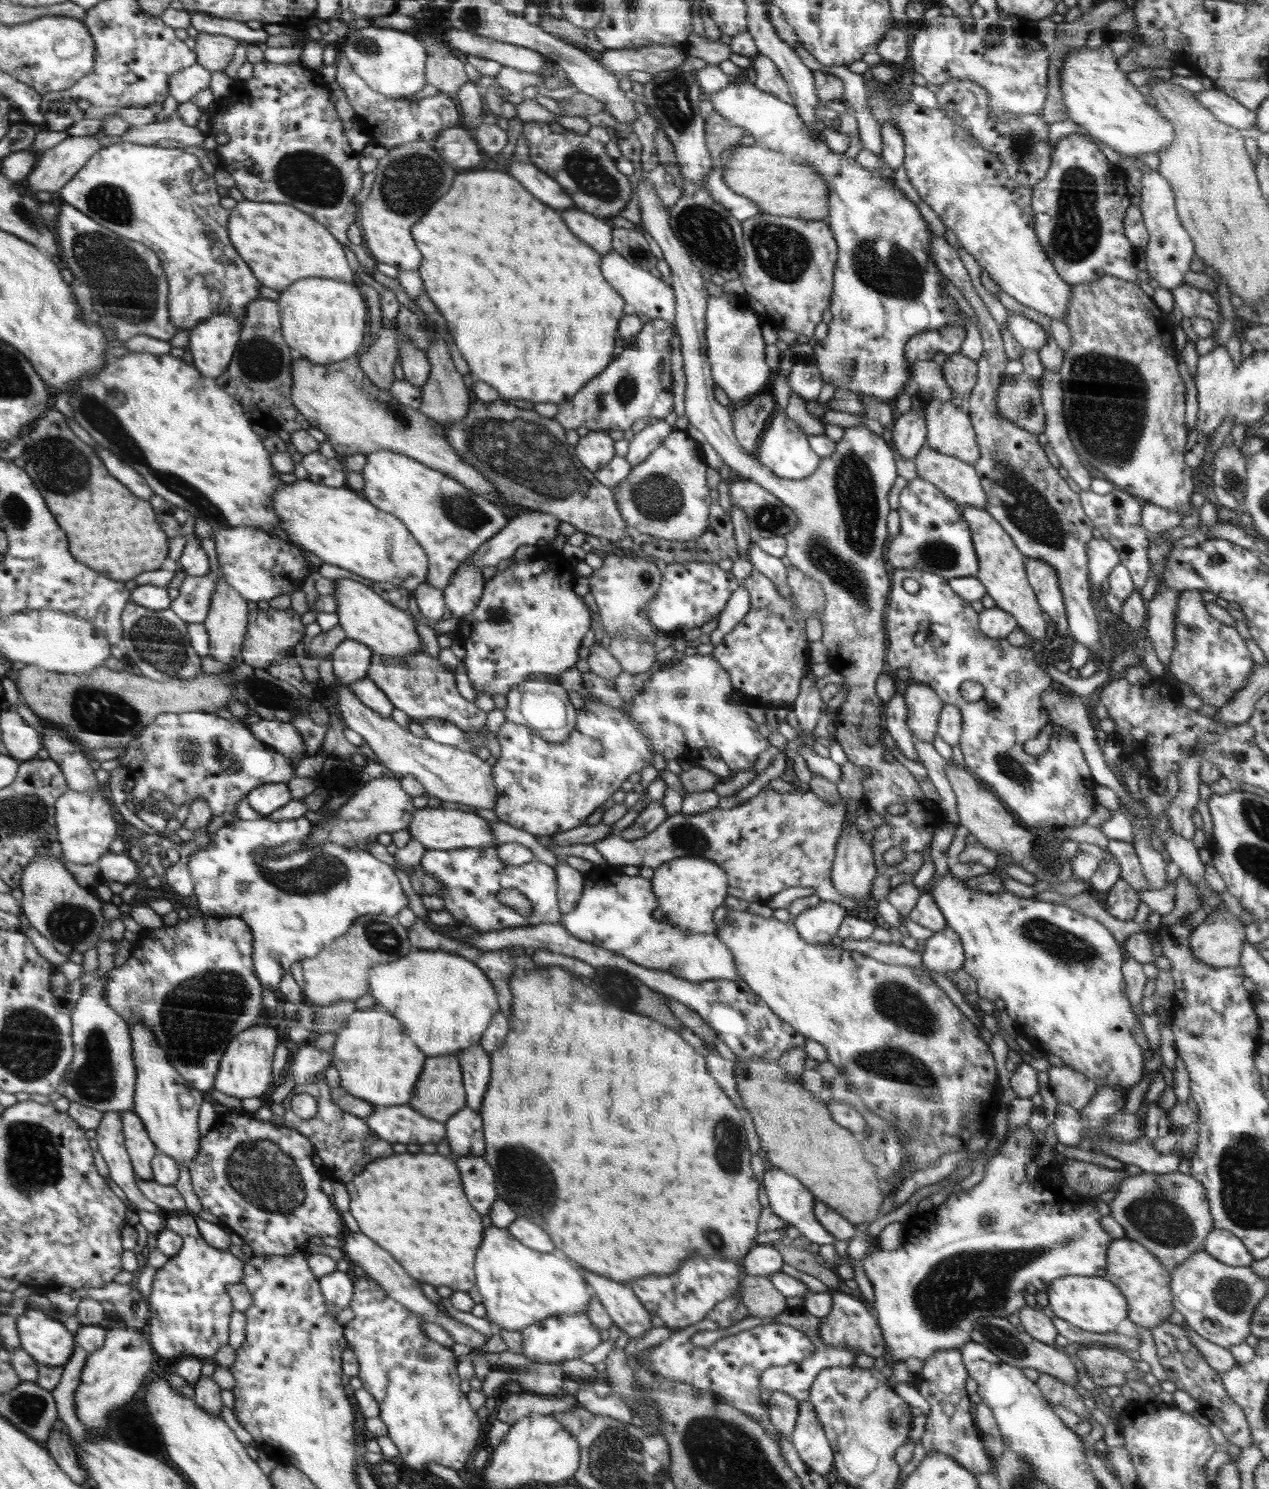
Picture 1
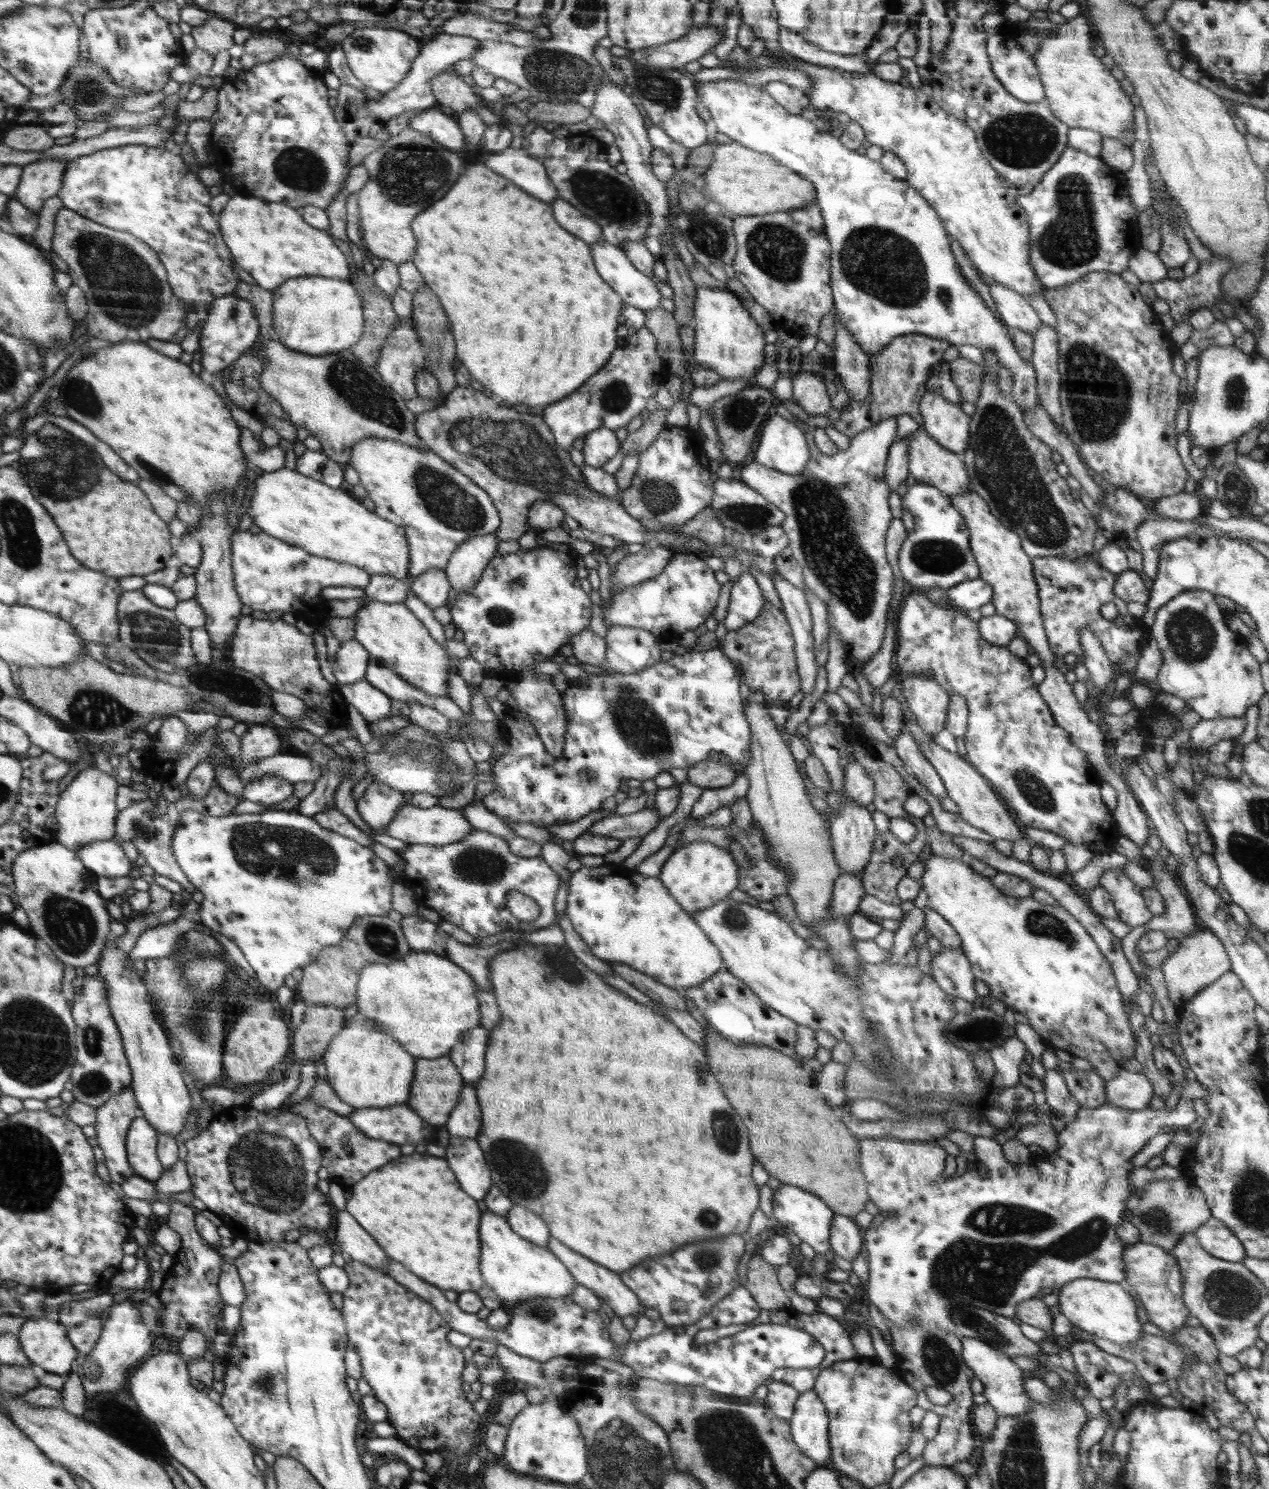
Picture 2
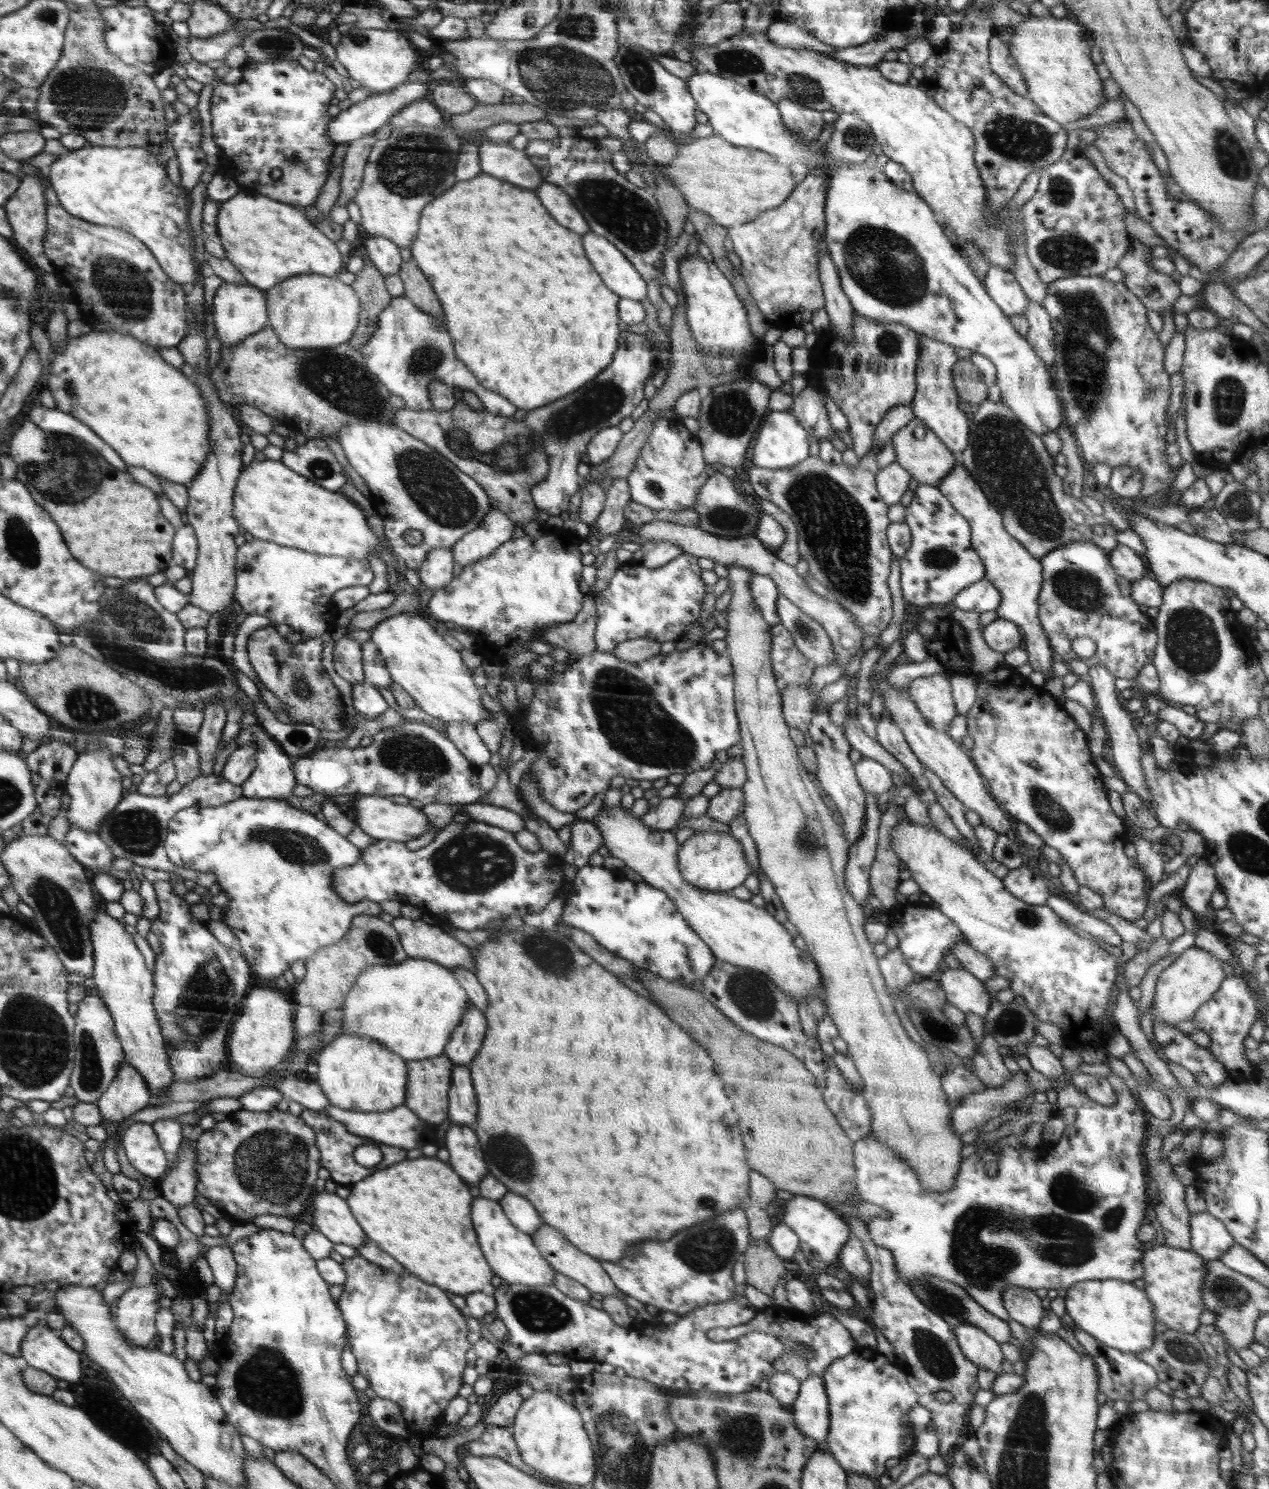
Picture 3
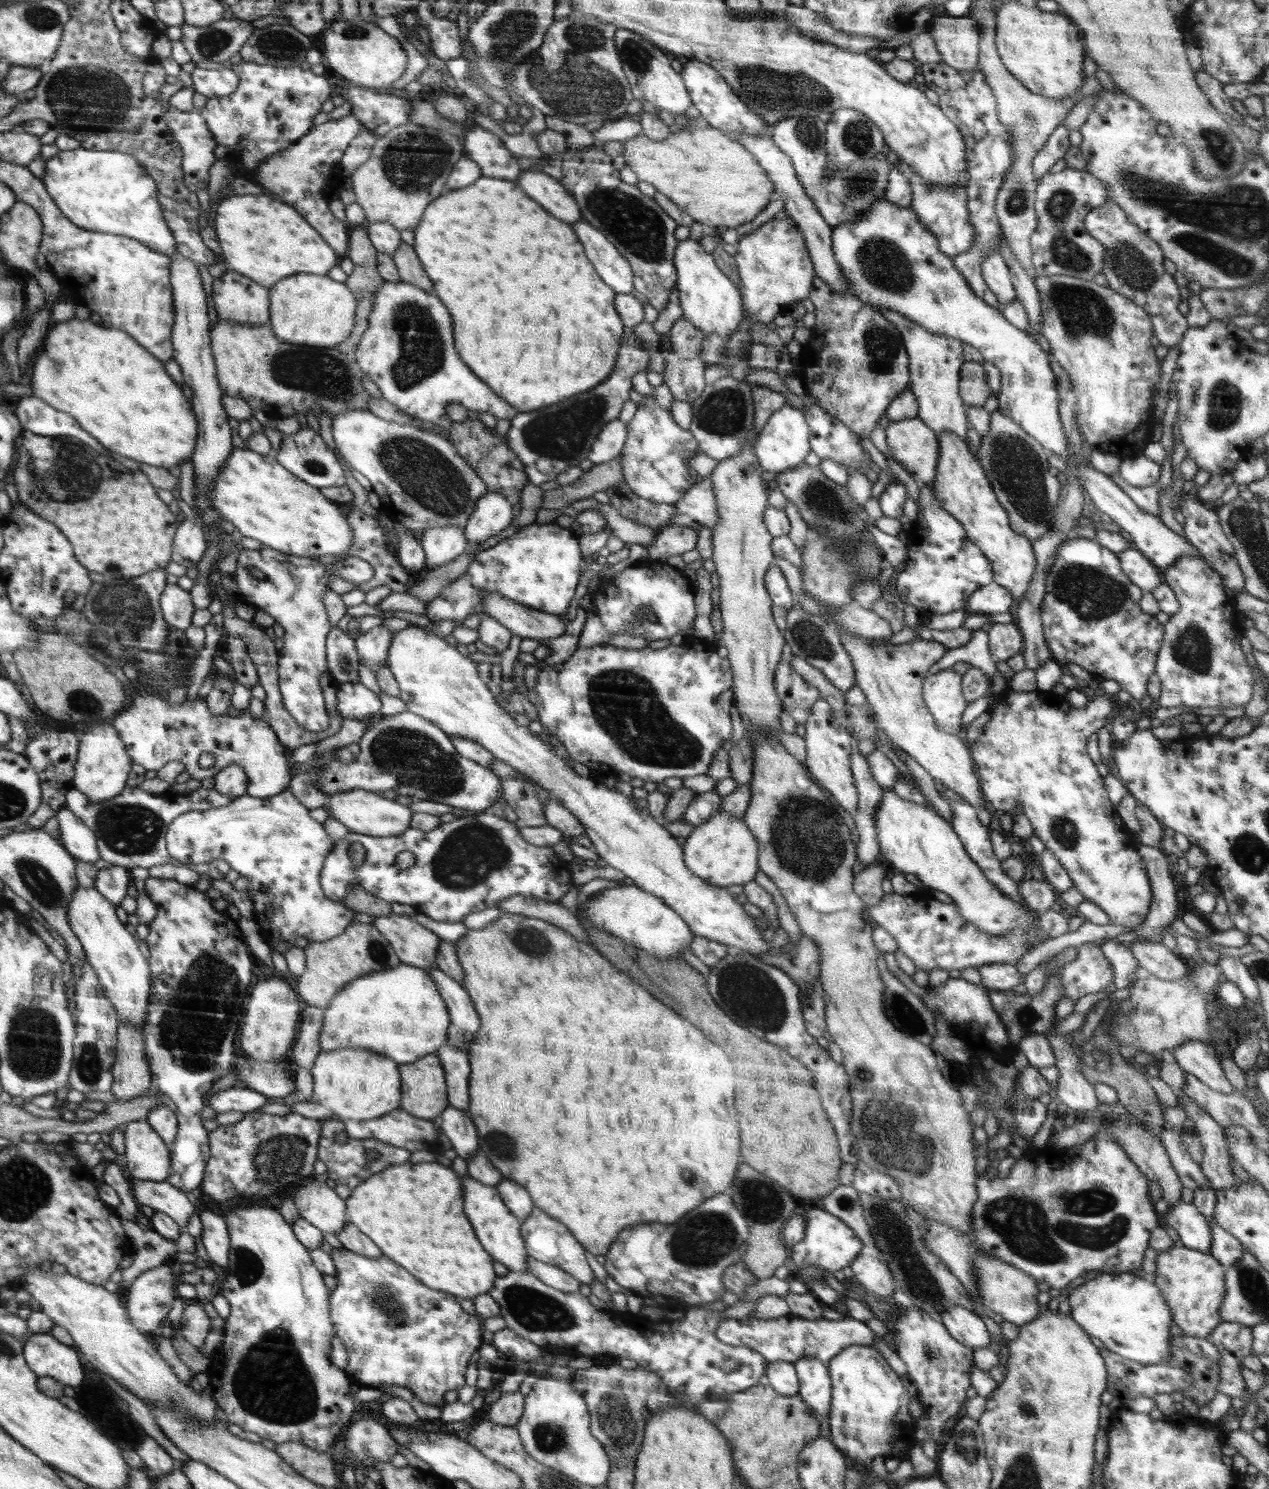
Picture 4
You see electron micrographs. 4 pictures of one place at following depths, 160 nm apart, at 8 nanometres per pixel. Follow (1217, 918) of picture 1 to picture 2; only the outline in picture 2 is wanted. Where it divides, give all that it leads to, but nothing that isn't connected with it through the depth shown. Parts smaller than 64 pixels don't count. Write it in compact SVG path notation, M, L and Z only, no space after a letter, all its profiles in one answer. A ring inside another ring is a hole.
M1202 930L1191 937L1184 937L1178 945L1175 953L1162 961L1162 973L1164 974L1168 998L1174 1002L1174 1006L1181 1009L1200 994L1208 984L1213 984L1220 976L1231 972L1231 964L1228 953L1220 939L1210 930Z

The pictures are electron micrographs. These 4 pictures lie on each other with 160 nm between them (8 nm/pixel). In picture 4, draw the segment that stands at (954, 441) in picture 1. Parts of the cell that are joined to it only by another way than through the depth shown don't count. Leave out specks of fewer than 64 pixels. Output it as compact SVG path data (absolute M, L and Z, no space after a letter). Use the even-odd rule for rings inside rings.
M872 306L887 321L890 321L903 336L909 360L909 386L918 403L917 417L935 433L953 432L968 442L966 435L969 422L965 415L966 406L959 395L961 366L965 363L962 355L962 341L951 336L928 332L923 326L881 306Z

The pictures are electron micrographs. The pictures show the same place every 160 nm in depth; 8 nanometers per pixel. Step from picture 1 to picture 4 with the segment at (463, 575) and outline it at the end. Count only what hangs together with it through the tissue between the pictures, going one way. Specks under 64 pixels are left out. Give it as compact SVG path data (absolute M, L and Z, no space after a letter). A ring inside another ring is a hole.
M490 492L480 497L475 512L463 529L464 537L470 545L480 544L500 534L514 518L514 505L499 493Z

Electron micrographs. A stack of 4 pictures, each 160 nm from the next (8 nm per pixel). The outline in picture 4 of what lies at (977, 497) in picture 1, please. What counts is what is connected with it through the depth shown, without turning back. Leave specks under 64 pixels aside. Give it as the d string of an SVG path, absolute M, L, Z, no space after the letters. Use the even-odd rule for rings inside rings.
M917 416L890 421L885 431L892 458L910 473L919 488L931 484L936 477L939 459L937 433Z

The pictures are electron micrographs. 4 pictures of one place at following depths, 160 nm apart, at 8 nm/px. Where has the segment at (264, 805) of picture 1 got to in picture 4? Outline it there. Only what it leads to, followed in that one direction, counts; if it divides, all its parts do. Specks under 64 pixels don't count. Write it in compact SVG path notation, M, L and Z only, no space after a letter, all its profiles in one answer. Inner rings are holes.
M141 678L131 682L135 687L129 688L127 706L112 718L112 723L136 764L157 771L178 760L188 770L190 778L200 781L218 775L225 767L237 764L244 769L250 781L246 791L248 796L266 798L288 789L290 766L284 752L285 746L278 742L274 730L261 718L254 718L249 709L236 710L229 707L226 714L216 716L208 707L206 698L200 697L196 697L194 703L185 701L170 706L166 693L162 693L155 685L149 685ZM204 752L214 755L216 762L212 768L200 768L199 758Z

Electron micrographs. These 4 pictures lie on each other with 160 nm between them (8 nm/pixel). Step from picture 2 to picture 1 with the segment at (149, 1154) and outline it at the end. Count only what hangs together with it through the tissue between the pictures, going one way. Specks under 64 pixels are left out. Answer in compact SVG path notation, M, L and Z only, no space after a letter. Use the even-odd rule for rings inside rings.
M122 1112L122 1121L127 1151L130 1153L132 1164L135 1164L136 1174L142 1179L153 1180L151 1163L158 1153L156 1144L151 1140L143 1120L140 1120L136 1112Z

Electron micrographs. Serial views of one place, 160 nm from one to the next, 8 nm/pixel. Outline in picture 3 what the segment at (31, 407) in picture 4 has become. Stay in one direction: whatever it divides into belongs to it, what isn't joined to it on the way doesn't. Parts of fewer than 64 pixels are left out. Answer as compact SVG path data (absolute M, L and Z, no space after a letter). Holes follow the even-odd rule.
M44 405L34 406L28 413L26 419L31 420L34 424L40 425L48 432L61 432L84 440L104 456L104 460L108 464L112 464L114 468L120 468L122 472L126 472L127 464L120 460L120 455L114 452L114 449L106 442L100 440L100 436L96 436L86 424L82 424L80 420L76 420L70 413L62 412L58 407L47 408Z

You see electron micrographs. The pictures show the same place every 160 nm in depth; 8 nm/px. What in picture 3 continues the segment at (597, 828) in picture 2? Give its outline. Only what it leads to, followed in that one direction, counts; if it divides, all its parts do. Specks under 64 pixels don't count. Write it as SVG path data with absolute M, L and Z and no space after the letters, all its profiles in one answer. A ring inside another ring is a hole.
M675 796L654 801L651 808L639 819L650 828L659 828L661 831L673 830L681 820L684 803L684 800Z

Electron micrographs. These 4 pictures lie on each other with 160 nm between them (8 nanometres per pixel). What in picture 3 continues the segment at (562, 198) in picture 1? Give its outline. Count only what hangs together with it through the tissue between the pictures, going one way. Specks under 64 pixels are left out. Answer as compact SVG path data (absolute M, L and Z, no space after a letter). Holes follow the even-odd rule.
M485 137L479 147L479 159L486 174L520 184L520 188L536 190L543 183L543 175L535 163L508 143L488 141Z

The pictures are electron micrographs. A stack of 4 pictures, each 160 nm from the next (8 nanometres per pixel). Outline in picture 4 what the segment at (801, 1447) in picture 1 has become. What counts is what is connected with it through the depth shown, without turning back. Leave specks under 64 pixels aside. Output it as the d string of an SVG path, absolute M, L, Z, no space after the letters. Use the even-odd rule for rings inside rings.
M803 1356L794 1364L799 1380L798 1395L820 1422L829 1418L832 1383L828 1367L815 1356Z

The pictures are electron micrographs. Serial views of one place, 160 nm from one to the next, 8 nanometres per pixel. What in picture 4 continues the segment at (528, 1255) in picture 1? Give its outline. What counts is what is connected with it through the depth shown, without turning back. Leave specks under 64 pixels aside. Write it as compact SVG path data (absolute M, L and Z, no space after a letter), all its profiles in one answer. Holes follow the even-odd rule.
M464 1172L464 1200L468 1200L468 1204L464 1204L464 1208L468 1208L468 1216L472 1216L472 1226L474 1232L478 1236L478 1240L482 1242L484 1250L494 1257L496 1262L503 1264L512 1272L528 1272L526 1242L522 1236L523 1221L516 1217L511 1209L507 1207L507 1203L503 1197L499 1195L498 1188L484 1184L475 1177L469 1176Z

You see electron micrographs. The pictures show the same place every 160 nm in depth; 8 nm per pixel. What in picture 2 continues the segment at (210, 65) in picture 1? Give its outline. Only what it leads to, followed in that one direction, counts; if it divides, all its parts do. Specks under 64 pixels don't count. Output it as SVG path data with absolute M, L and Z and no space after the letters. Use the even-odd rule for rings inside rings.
M212 16L200 27L192 27L190 35L194 38L196 47L216 55L220 50L234 47L234 42L232 42L234 30L236 30L234 23Z

